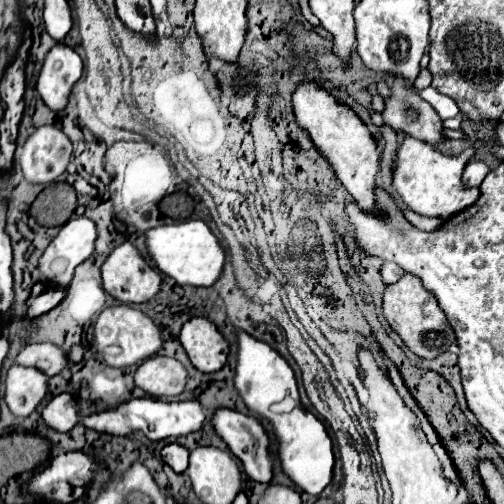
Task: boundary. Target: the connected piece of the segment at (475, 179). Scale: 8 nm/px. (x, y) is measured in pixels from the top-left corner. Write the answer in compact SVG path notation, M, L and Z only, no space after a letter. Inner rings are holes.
M470 160L470 162L466 164L466 170L464 170L464 184L466 184L466 186L480 186L488 170L490 170L490 168L488 168L484 162Z

